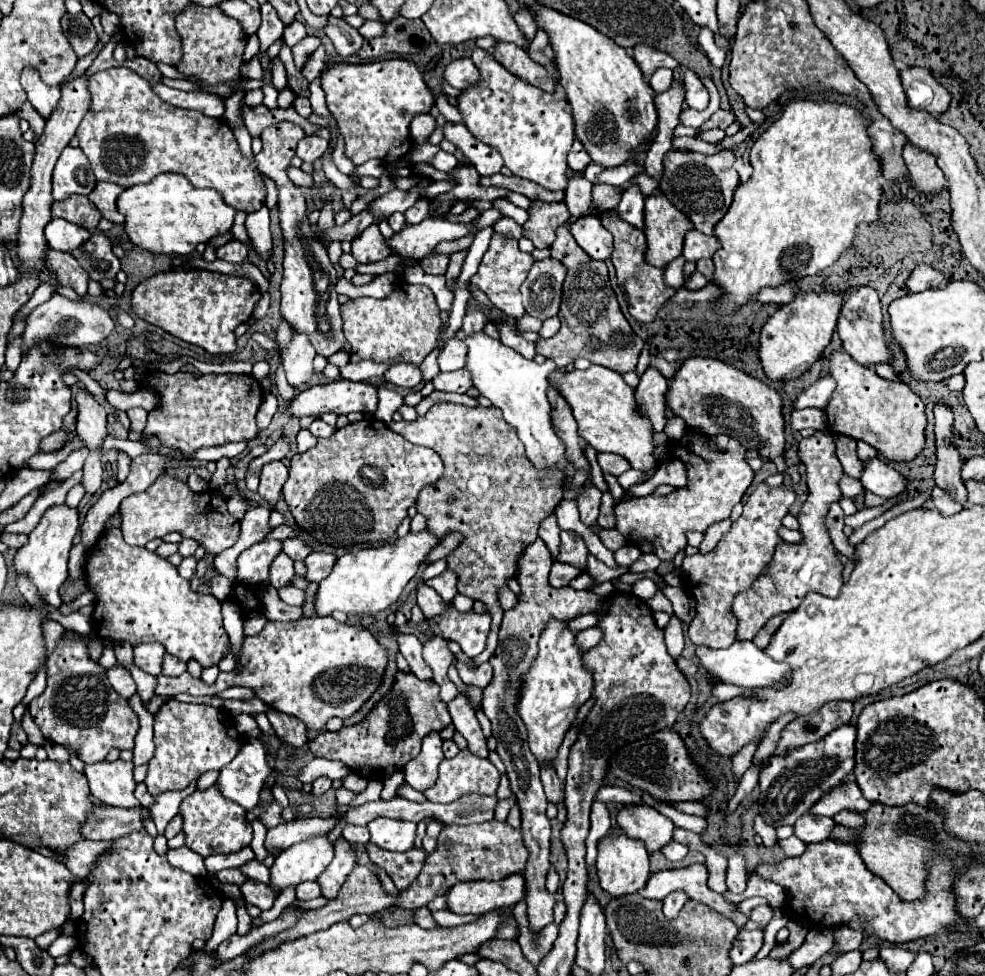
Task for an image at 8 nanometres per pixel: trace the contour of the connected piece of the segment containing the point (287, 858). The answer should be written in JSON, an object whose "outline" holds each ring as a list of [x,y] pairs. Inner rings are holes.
{"outline":[[[326,835],[306,839],[302,843],[294,843],[294,847],[288,847],[282,851],[272,873],[272,889],[286,889],[288,885],[298,885],[304,881],[316,881],[318,875],[328,867],[328,863],[334,857],[334,841],[330,841]]]}

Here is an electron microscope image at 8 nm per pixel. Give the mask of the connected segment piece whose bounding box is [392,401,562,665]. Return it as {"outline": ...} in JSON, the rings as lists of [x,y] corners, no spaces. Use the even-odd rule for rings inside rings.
{"outline":[[[438,401],[424,417],[414,423],[392,423],[392,429],[410,443],[432,447],[444,463],[444,475],[418,493],[416,509],[428,519],[428,529],[442,539],[454,531],[464,533],[460,547],[448,555],[448,569],[458,573],[458,591],[482,601],[492,615],[488,645],[472,659],[474,665],[480,665],[496,649],[504,613],[496,593],[516,575],[518,557],[536,541],[540,521],[554,513],[562,501],[562,477],[558,471],[536,471],[526,459],[514,427],[502,419],[498,407],[464,407]]]}

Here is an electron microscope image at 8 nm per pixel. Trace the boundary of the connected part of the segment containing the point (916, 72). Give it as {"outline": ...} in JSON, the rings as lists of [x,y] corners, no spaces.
{"outline":[[[910,67],[900,73],[902,85],[912,109],[928,113],[944,113],[950,107],[952,95],[938,83],[938,79],[924,67]]]}

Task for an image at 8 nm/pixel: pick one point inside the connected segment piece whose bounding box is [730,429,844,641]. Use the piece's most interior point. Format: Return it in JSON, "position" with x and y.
{"position":[797,568]}

